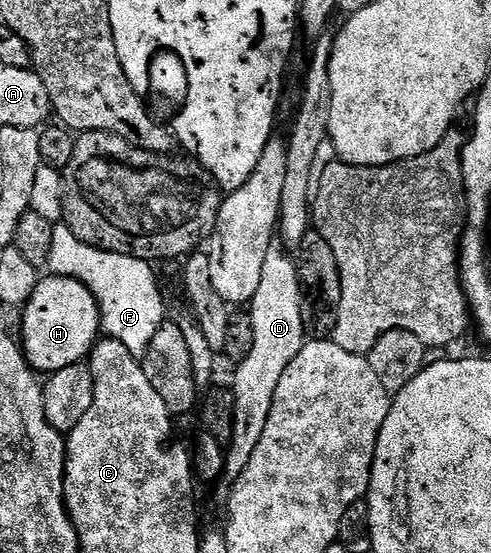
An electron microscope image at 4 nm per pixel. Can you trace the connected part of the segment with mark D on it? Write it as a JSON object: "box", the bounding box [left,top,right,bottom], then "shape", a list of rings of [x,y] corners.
{"box":[223,246,307,486],"shape":[[[274,246],[267,250],[259,290],[255,290],[255,298],[251,301],[248,314],[253,319],[255,342],[247,358],[236,365],[237,373],[231,381],[235,398],[235,426],[231,434],[231,442],[225,450],[223,469],[224,483],[229,486],[239,478],[239,474],[243,474],[243,470],[247,470],[247,462],[251,462],[251,454],[255,454],[255,446],[259,446],[259,438],[263,438],[267,418],[271,418],[271,402],[275,402],[275,386],[279,386],[279,378],[283,378],[283,370],[291,366],[295,354],[299,354],[299,350],[307,342],[303,330],[297,265],[294,257],[284,247]]]}

